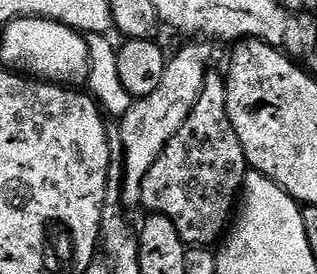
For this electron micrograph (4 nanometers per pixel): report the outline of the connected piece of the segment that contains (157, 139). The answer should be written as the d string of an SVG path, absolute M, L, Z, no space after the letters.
M190 42L187 48L179 50L166 61L164 78L160 78L160 86L152 90L152 94L139 96L133 101L126 116L120 120L122 141L124 142L124 162L126 176L122 179L122 202L127 209L137 209L142 202L144 174L152 170L152 162L160 158L164 146L172 142L172 138L184 126L188 114L192 114L192 106L196 106L196 98L200 98L200 90L206 81L206 73L211 71L210 48L206 42Z

